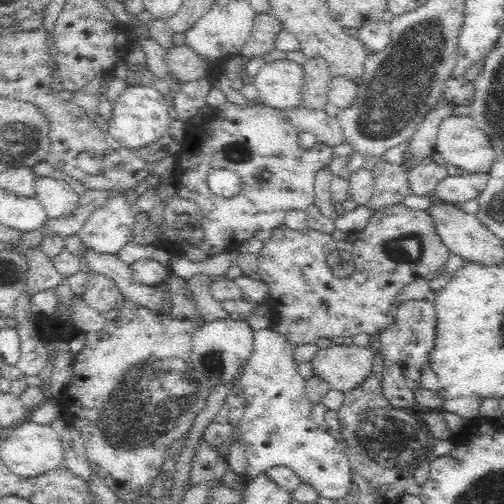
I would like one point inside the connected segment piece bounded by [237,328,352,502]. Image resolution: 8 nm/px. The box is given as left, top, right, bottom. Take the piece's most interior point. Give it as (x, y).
(276, 428)

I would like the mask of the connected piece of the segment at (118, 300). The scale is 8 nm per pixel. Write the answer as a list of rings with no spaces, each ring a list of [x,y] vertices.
[[[92,270],[87,271],[88,283],[83,294],[83,299],[98,312],[121,307],[124,303],[120,289],[108,278]]]

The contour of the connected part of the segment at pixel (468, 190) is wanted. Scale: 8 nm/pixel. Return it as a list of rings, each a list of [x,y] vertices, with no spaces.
[[[471,173],[465,176],[448,175],[434,188],[433,196],[448,205],[459,205],[477,198],[486,188],[488,173]]]

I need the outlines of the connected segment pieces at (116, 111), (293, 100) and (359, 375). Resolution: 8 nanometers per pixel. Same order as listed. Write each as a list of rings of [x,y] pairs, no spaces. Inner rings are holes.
[[[129,86],[121,95],[112,100],[112,116],[108,120],[108,133],[123,147],[135,150],[157,142],[168,133],[171,118],[164,99],[164,90],[156,90],[149,86]]]
[[[287,59],[264,62],[260,71],[256,72],[256,76],[251,79],[258,91],[257,98],[275,109],[284,110],[284,108],[298,107],[302,98],[302,90],[304,90],[302,71],[301,66]]]
[[[332,344],[318,349],[310,364],[314,377],[324,380],[330,389],[346,394],[370,374],[372,360],[374,352],[371,347]]]

